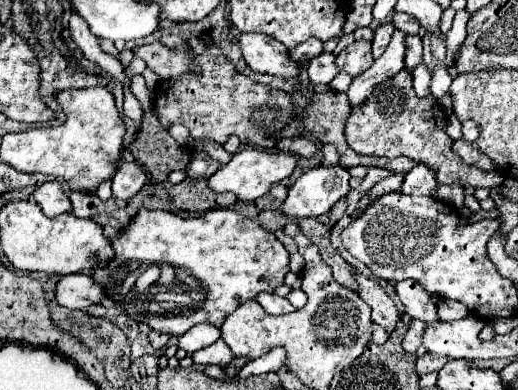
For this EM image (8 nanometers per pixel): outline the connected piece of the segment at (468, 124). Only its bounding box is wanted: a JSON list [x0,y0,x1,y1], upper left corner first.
[462,120,480,142]

